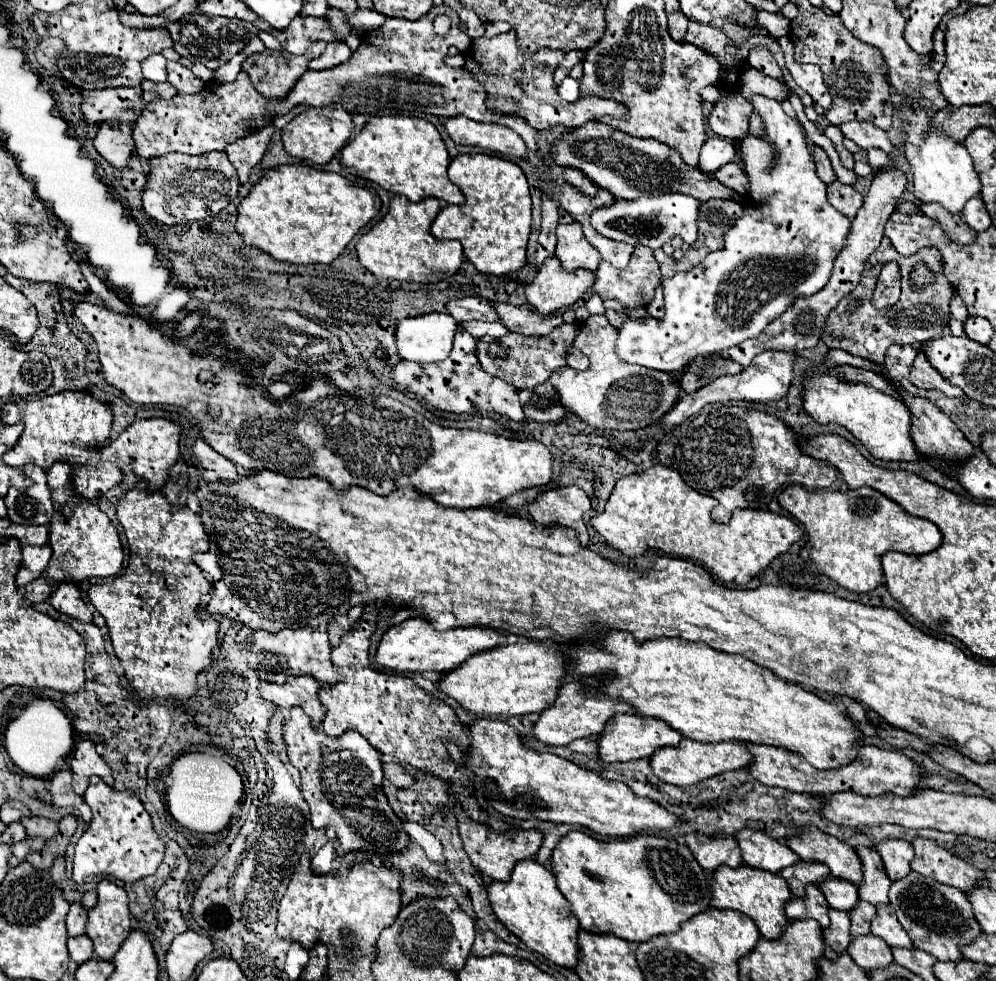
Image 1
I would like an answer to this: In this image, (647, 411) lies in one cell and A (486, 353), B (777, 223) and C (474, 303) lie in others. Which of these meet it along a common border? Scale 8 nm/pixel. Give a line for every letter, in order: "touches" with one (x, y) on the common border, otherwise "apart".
A: touches (554, 370)
B: touches (635, 363)
C: apart

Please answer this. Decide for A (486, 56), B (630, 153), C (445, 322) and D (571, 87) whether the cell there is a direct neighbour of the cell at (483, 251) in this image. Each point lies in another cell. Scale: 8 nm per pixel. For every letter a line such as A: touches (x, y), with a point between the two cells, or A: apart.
A: apart
B: apart
C: apart
D: apart

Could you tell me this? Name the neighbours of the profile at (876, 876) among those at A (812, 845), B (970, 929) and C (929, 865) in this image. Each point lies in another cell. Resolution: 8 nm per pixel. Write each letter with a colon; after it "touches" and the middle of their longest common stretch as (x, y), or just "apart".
A: touches (861, 866)
B: touches (888, 893)
C: apart

